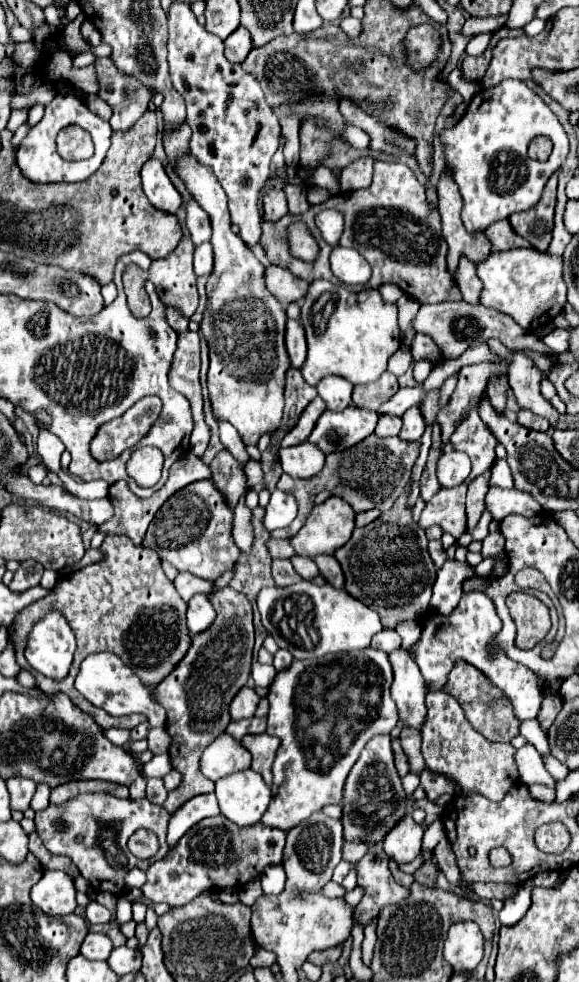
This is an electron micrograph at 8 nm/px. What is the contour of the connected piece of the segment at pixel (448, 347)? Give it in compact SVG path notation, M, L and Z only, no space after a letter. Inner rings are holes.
M464 300L440 302L440 304L422 304L418 314L412 320L412 326L416 332L426 332L426 334L434 336L434 340L438 340L442 354L446 358L458 358L468 348L482 344L490 338L498 338L510 350L532 350L532 352L538 352L542 356L554 356L554 352L544 342L540 342L534 334L526 332L524 328L520 328L510 316L506 316L498 310L486 308L486 306L470 306Z

